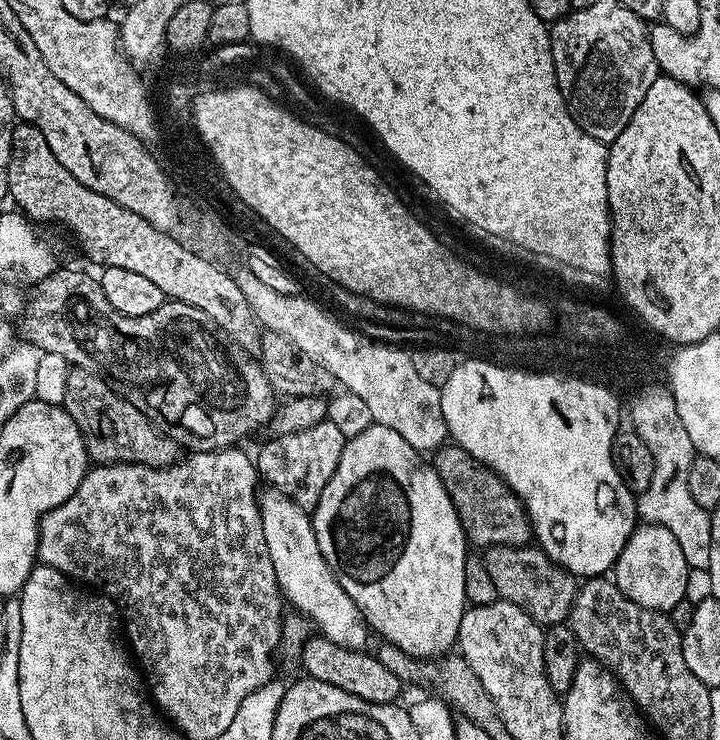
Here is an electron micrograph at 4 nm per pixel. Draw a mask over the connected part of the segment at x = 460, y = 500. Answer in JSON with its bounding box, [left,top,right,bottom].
[430,442,533,550]

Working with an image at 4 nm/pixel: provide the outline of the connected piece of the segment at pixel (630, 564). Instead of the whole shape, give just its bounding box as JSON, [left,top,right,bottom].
[614,523,690,614]

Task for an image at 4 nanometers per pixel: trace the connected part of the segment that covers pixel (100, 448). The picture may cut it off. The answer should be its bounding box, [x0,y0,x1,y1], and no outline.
[62,367,177,468]

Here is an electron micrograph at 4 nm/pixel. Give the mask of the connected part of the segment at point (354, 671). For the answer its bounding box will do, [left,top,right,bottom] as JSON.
[299,634,402,704]

